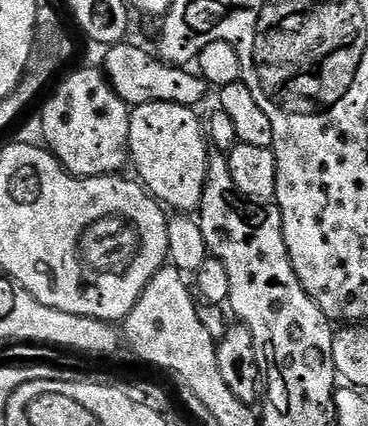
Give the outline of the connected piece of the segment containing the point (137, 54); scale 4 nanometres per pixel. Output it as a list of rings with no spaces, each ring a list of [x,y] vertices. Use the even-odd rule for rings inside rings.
[[[129,43],[112,45],[106,51],[109,53],[105,56],[105,64],[103,63],[103,71],[109,80],[109,85],[119,94],[119,98],[125,100],[126,104],[136,106],[162,100],[196,109],[197,104],[204,102],[207,85],[196,71],[185,66],[167,64],[152,51],[144,52],[139,45]]]

